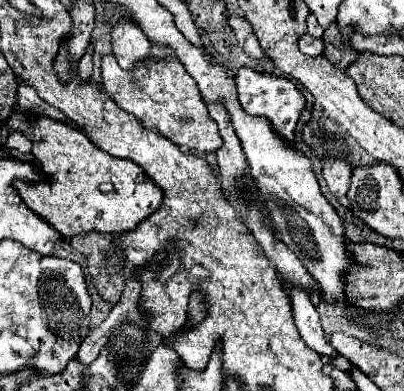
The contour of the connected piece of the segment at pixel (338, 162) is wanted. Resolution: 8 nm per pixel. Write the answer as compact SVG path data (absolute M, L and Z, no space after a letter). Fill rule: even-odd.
M329 159L323 167L323 179L327 181L329 191L335 197L343 197L351 183L351 169L349 163L343 159Z

